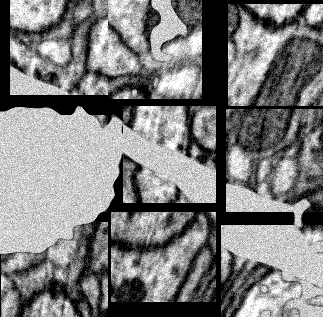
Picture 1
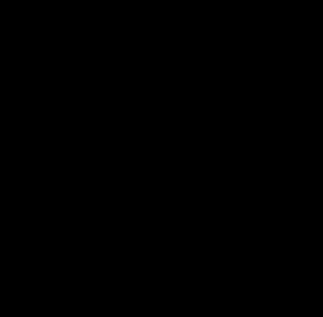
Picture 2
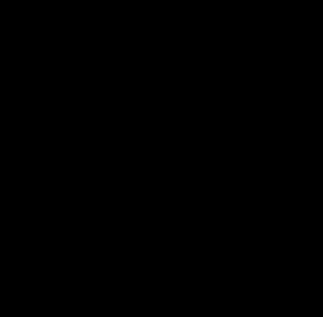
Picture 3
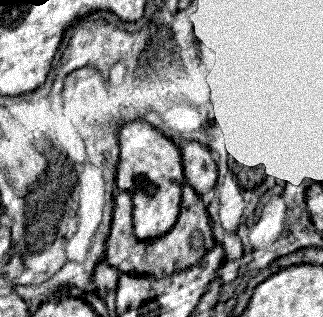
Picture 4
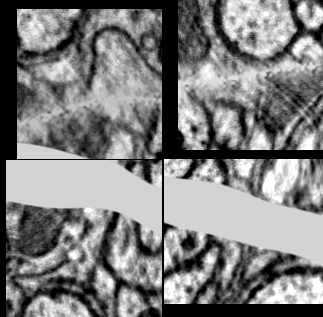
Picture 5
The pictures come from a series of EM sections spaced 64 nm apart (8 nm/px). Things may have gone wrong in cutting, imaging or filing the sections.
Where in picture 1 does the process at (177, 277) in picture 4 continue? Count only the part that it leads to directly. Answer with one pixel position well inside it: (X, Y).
(143, 287)

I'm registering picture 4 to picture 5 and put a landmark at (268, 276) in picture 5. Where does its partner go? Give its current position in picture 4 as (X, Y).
(270, 273)

